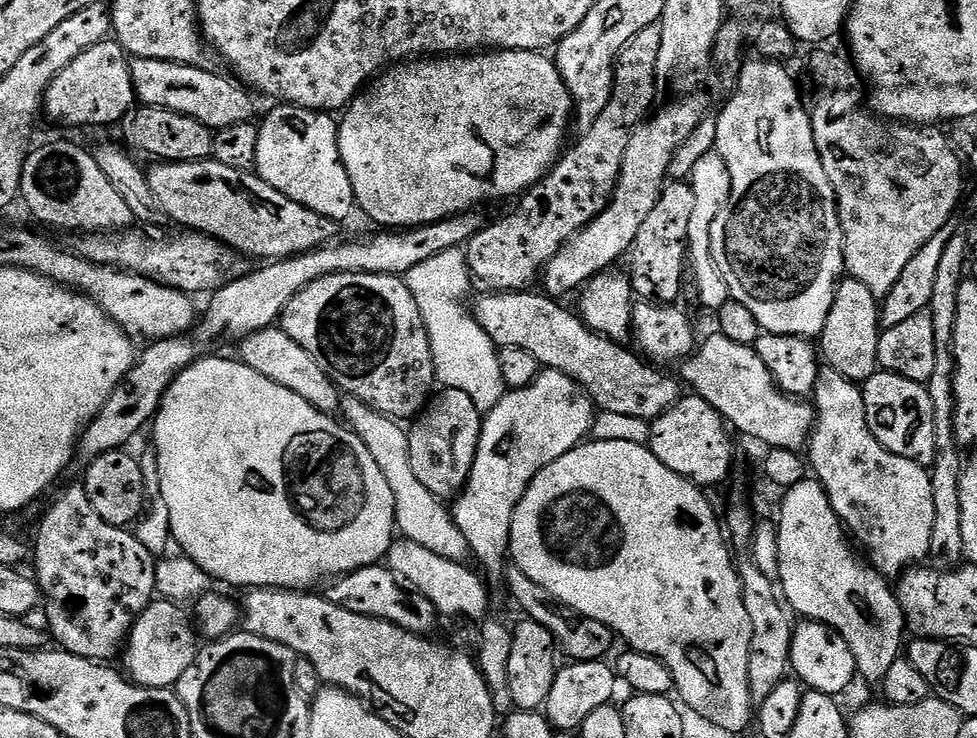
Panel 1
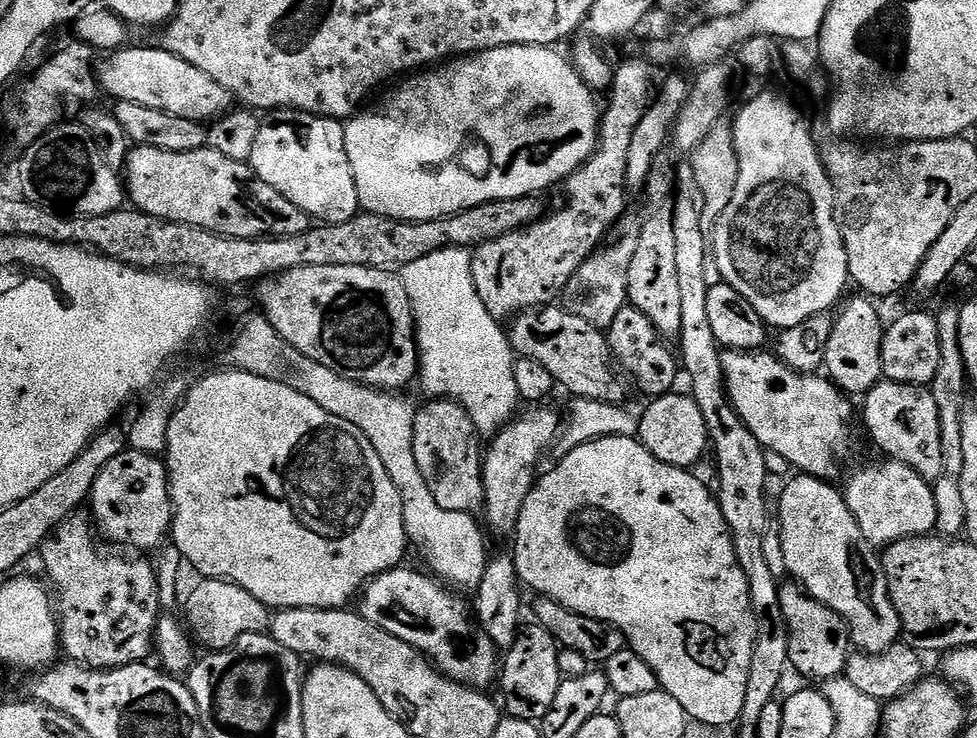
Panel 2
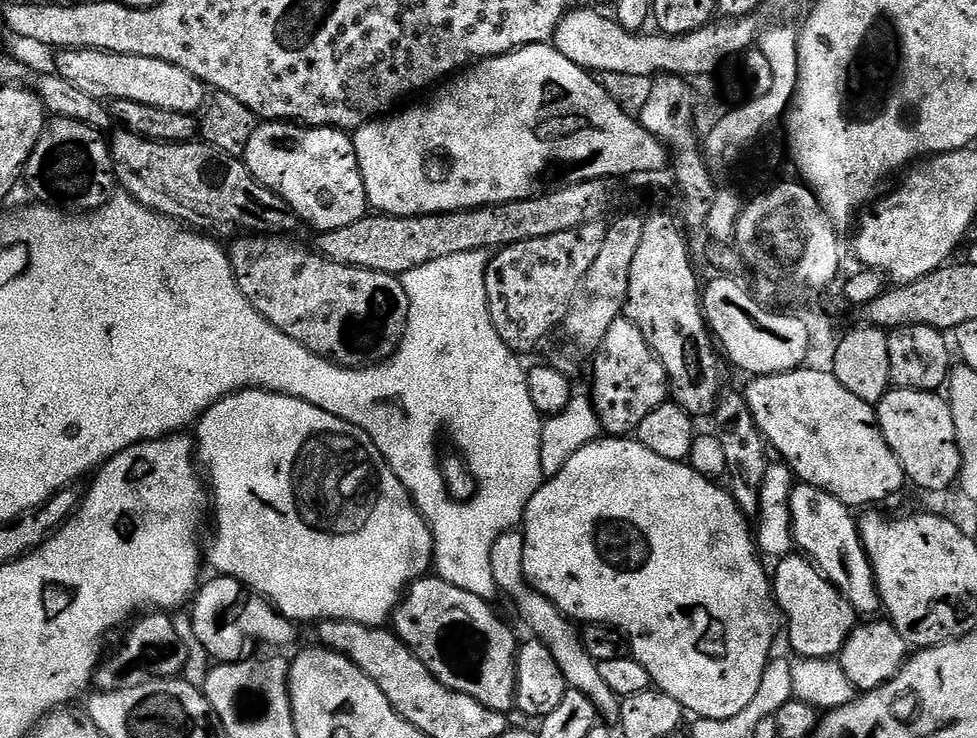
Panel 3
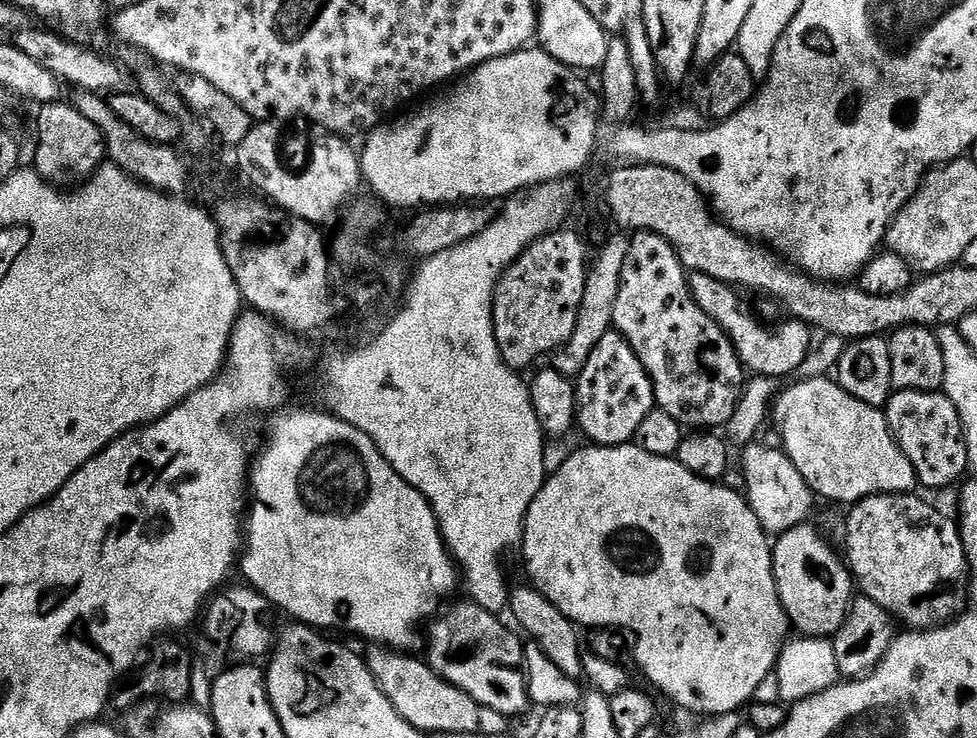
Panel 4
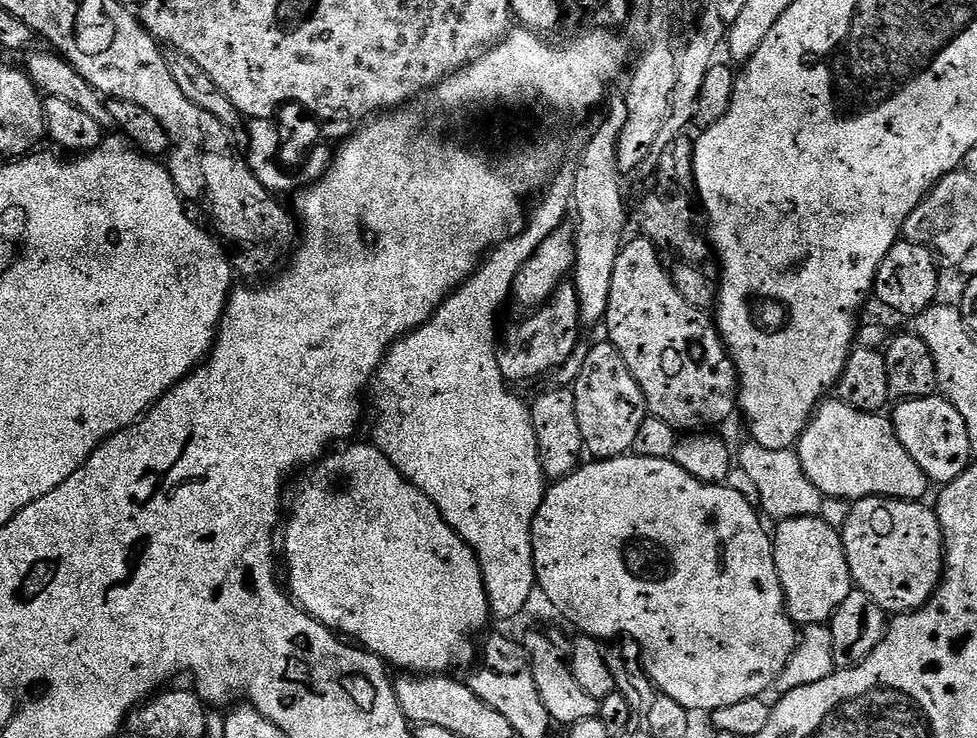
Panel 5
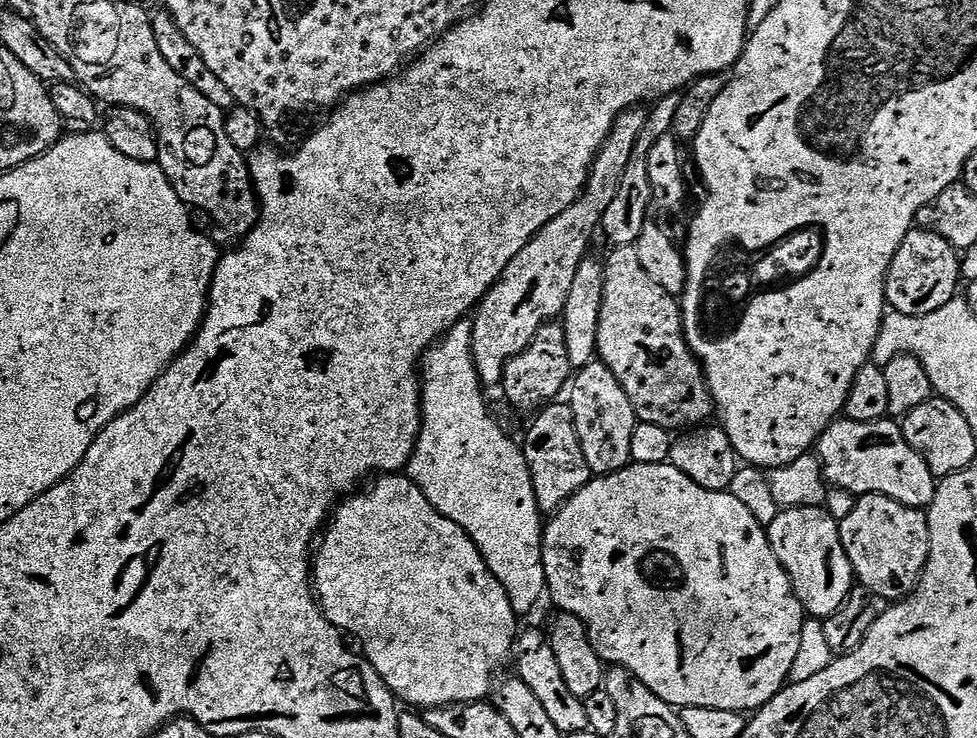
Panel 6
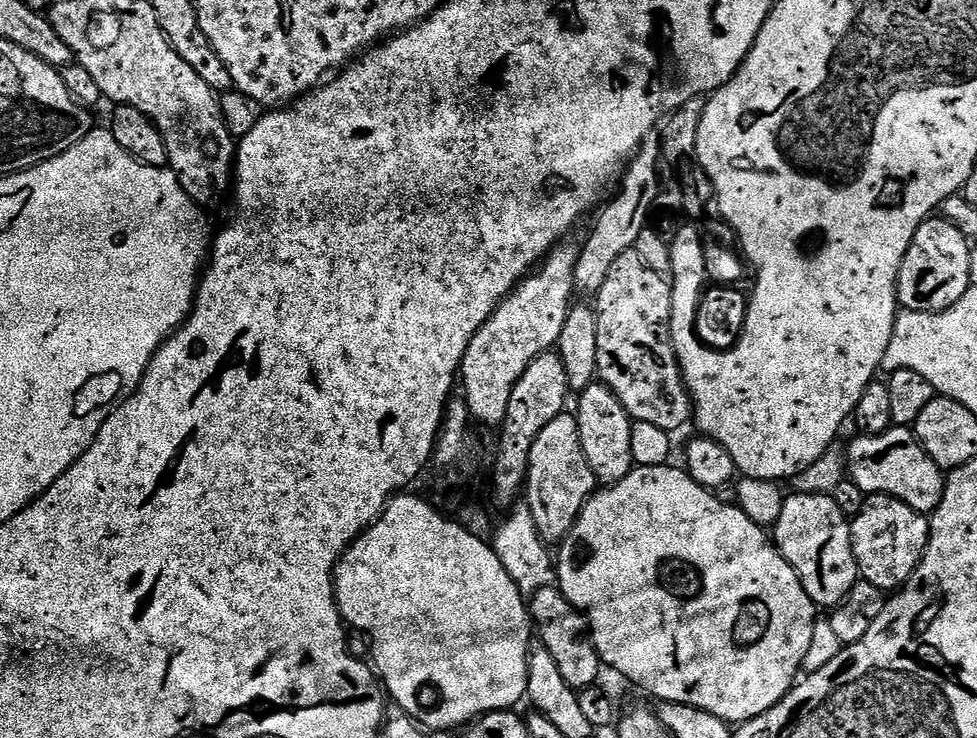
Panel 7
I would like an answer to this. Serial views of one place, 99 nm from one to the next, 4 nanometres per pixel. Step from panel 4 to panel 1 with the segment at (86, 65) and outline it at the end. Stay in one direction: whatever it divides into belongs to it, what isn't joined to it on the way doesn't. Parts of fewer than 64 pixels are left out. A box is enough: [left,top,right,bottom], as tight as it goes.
[132,59,257,130]

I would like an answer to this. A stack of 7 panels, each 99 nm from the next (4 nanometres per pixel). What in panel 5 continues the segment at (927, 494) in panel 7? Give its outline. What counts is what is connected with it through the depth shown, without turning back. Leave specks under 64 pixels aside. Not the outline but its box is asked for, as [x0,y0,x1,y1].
[798,398,930,502]

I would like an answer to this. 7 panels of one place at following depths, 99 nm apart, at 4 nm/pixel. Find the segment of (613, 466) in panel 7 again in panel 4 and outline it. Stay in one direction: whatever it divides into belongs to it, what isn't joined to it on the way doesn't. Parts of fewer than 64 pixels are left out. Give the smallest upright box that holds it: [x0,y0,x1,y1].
[575,330,656,448]

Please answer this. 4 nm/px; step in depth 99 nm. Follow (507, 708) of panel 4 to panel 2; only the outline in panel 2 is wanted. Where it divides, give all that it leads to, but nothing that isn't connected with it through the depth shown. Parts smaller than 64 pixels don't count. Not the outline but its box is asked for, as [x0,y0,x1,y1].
[358,567,502,689]

